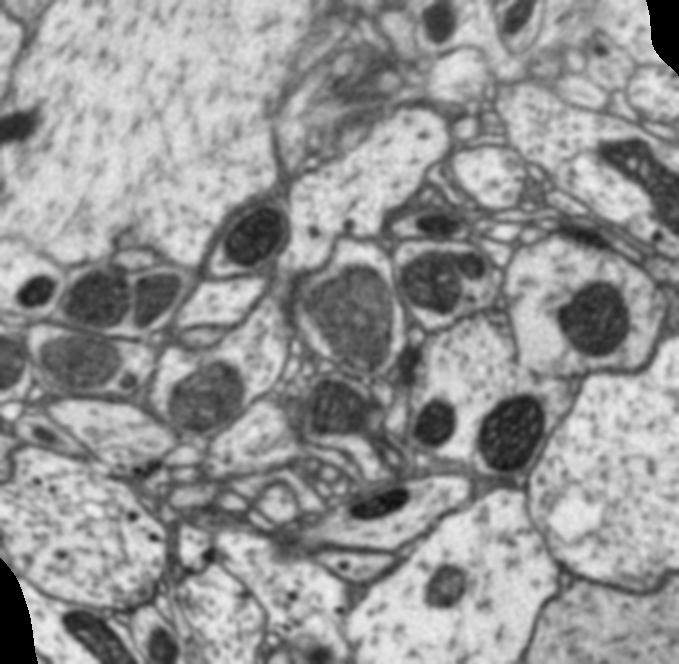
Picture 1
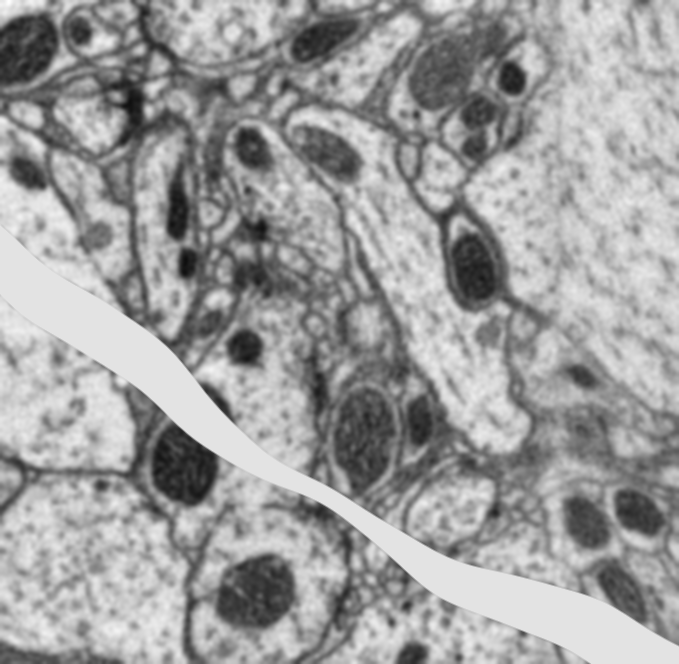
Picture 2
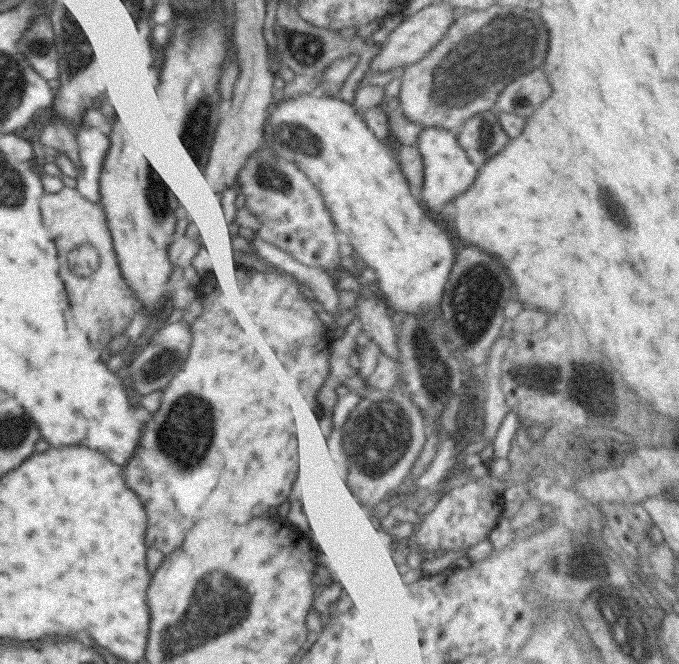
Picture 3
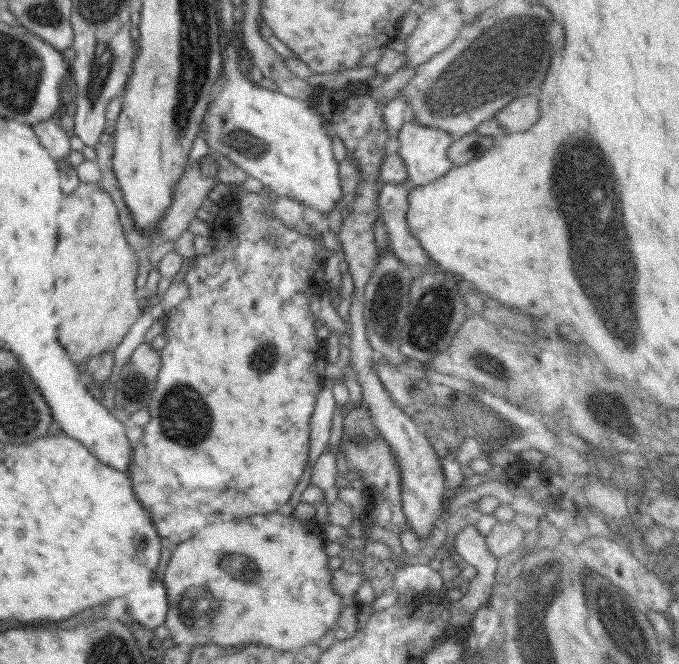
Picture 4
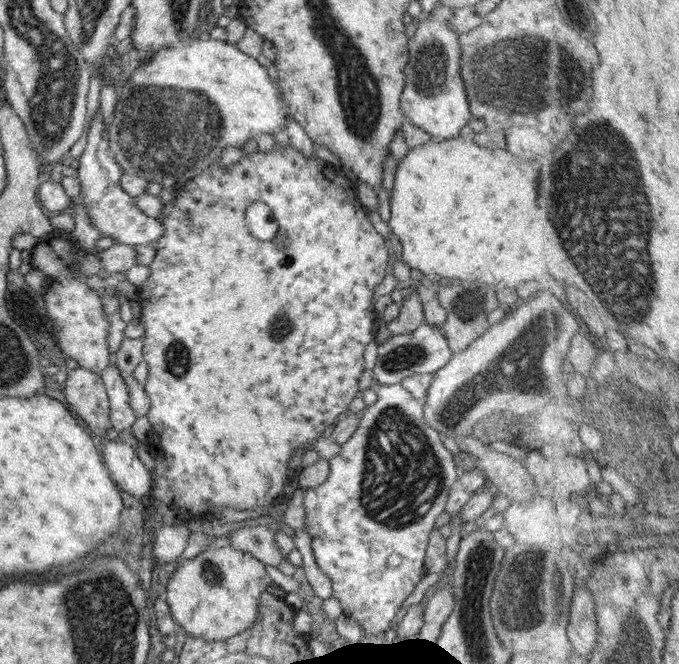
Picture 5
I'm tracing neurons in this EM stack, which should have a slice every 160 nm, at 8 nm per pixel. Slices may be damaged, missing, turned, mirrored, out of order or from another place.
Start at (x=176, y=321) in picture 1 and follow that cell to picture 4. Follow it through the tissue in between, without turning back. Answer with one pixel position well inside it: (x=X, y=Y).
(x=424, y=148)

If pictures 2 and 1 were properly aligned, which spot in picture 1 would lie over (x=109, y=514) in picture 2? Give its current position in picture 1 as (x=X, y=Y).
(x=563, y=496)

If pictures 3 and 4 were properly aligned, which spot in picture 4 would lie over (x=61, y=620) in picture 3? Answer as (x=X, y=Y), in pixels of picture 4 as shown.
(x=88, y=614)

